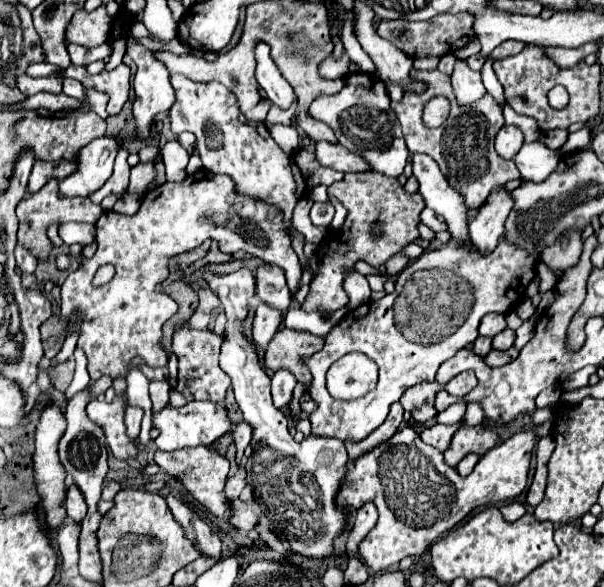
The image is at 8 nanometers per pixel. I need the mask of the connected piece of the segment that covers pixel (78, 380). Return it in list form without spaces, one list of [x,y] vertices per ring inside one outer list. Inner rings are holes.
[[[76,347],[74,350],[75,372],[73,380],[65,392],[69,401],[78,391],[83,390],[90,383],[90,376],[87,371],[87,358],[82,349]]]

